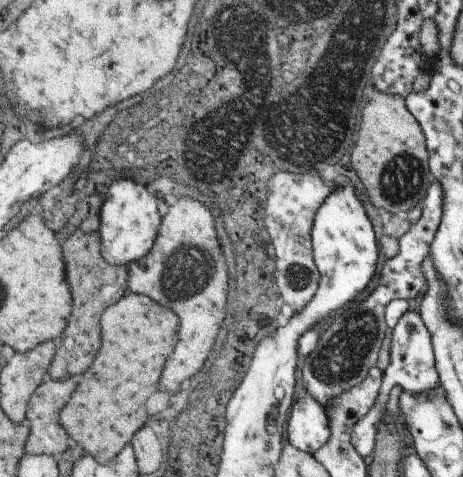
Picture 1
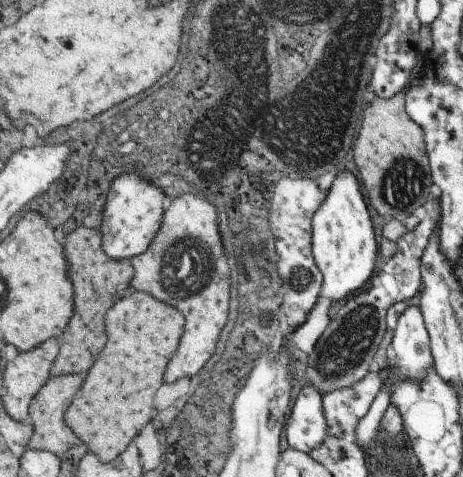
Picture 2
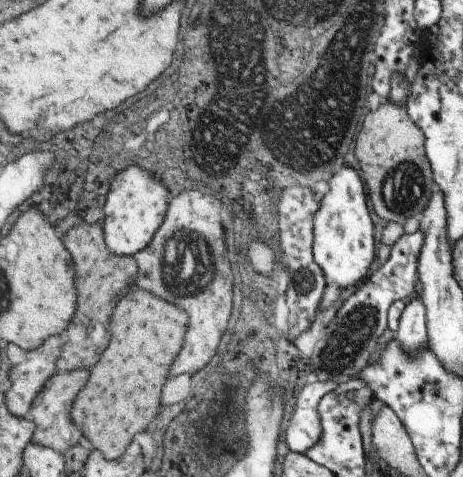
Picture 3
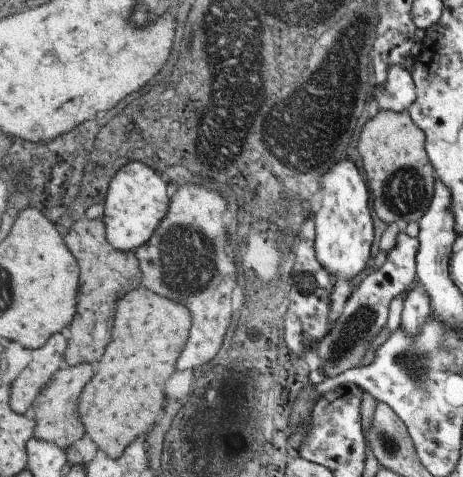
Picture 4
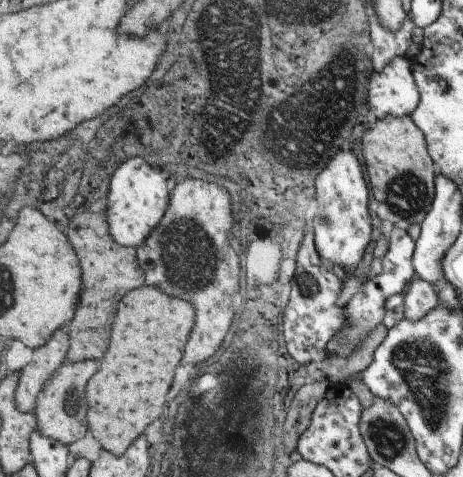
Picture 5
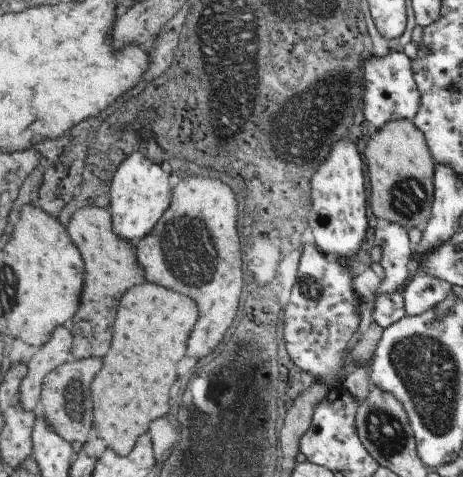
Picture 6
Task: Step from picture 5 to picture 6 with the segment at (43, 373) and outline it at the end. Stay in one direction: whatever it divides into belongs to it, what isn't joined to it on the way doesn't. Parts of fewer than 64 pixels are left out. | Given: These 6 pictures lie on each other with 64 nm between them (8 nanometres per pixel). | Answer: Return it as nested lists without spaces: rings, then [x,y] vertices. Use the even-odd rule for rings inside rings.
[[[69,326],[57,328],[53,334],[53,340],[45,344],[29,362],[29,374],[23,380],[21,386],[21,404],[29,412],[39,412],[41,408],[41,396],[45,388],[45,380],[51,372],[73,360],[73,346],[75,346],[75,336],[69,330]]]

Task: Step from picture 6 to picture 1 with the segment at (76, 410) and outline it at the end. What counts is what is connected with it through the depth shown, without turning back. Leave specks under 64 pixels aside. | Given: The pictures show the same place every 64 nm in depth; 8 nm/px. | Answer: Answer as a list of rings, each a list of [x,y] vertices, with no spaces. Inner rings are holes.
[[[47,378],[41,384],[41,388],[37,388],[37,392],[33,394],[33,398],[29,402],[27,420],[31,422],[31,436],[29,436],[29,442],[27,442],[27,454],[33,454],[33,456],[57,456],[57,454],[63,454],[69,448],[71,438],[65,432],[65,428],[61,426],[59,414],[61,414],[63,406],[71,400],[75,388],[77,388],[77,382],[73,378],[69,378],[69,380]]]

